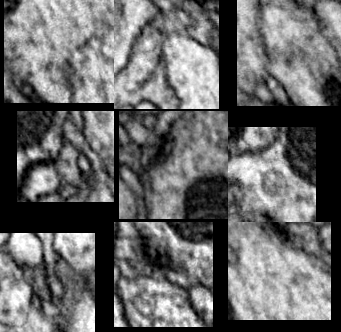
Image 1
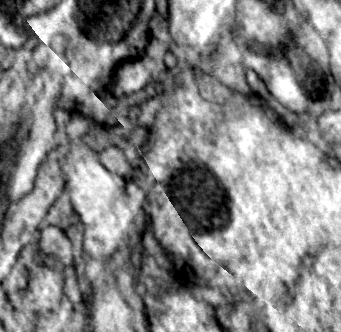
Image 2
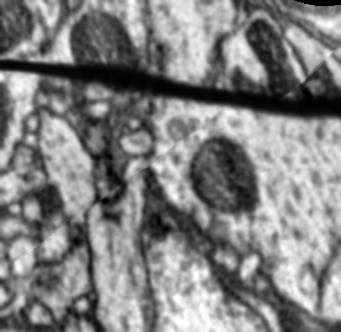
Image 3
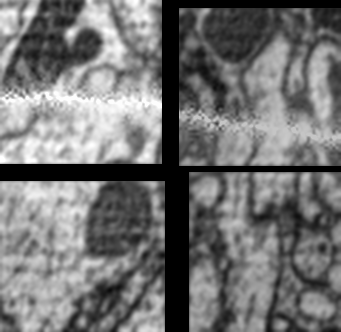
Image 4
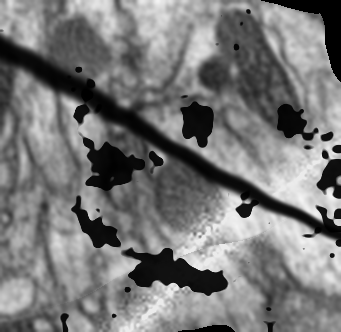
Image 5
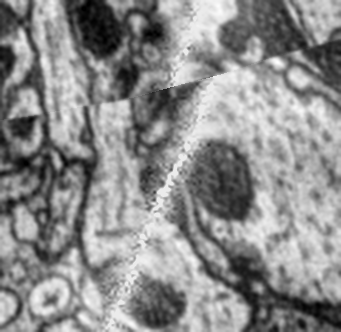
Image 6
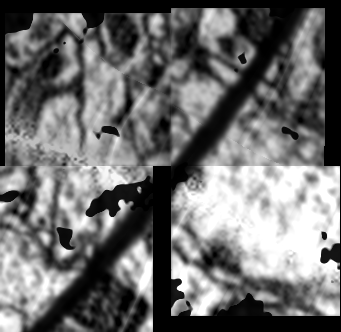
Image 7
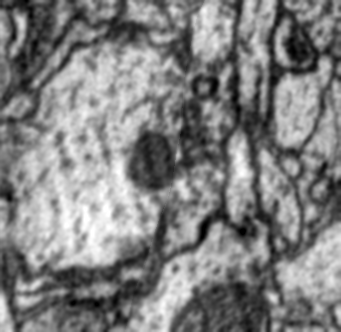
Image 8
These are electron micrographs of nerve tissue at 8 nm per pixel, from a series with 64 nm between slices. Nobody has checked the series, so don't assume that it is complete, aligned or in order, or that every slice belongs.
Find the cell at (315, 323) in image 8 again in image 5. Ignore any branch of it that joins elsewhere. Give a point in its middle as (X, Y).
(73, 325)

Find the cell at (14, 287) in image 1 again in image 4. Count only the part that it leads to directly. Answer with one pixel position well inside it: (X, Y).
(312, 252)

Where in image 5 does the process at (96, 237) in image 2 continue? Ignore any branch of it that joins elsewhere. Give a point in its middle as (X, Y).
(40, 108)

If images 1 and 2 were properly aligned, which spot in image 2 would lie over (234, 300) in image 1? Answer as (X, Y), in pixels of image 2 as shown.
(233, 190)

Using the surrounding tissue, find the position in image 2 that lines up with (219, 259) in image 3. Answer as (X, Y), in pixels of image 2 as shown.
(215, 299)

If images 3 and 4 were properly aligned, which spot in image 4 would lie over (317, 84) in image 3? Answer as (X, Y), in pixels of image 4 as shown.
(32, 65)

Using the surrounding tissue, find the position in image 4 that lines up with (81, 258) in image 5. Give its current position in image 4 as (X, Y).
(249, 262)

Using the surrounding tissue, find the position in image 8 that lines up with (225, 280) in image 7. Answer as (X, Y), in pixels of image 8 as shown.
(124, 279)

